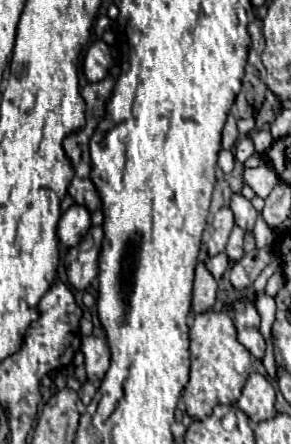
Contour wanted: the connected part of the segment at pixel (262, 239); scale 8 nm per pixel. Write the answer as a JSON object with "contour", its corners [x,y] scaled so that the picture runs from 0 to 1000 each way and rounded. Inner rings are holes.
{"contour":[[[890,482],[869,518],[880,556],[887,561],[924,556],[945,541],[945,527]]]}

